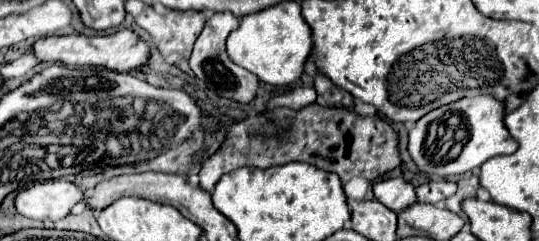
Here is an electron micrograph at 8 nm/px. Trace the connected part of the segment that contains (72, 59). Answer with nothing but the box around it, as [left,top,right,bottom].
[33,30,149,72]

